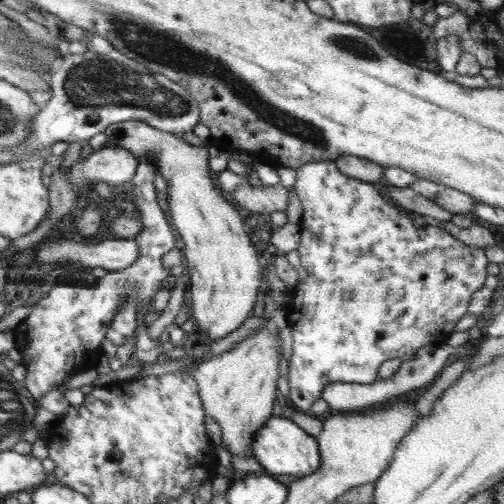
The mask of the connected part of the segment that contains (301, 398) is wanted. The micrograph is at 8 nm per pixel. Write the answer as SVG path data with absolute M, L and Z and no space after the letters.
M335 161L312 162L297 168L295 171L297 177L294 191L304 208L302 221L299 222L300 243L297 250L300 255L300 264L302 268L306 269L308 277L304 281L299 281L293 289L291 301L284 303L283 306L289 322L288 325L292 329L293 338L292 357L288 360L289 373L287 380L290 387L290 397L287 403L295 410L309 411L312 403L321 398L322 389L328 383L370 384L377 379L378 368L380 368L382 362L395 357L404 362L413 359L419 348L444 343L454 332L454 327L459 319L466 314L472 294L479 288L484 287L484 281L489 276L489 262L482 248L463 244L442 228L415 225L411 219L411 212L387 204L372 183L346 176L338 170Z

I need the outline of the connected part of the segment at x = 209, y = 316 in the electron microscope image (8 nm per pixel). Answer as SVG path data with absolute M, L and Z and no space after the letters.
M134 119L111 124L105 134L106 147L121 146L129 150L139 160L143 156L151 156L160 176L167 180L166 196L170 207L172 228L178 230L182 242L185 243L183 255L186 258L186 264L188 264L187 275L190 282L187 289L188 304L190 318L196 322L194 323L195 328L200 330L202 336L207 336L211 342L218 342L231 332L238 330L246 321L250 311L252 312L258 291L264 289L265 275L264 269L259 266L257 252L246 233L247 228L244 226L240 211L223 196L215 176L210 175L209 146L201 148L190 145L178 135L152 128L152 125Z

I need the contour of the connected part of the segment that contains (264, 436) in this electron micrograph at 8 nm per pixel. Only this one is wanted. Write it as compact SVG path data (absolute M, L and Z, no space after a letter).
M272 415L267 423L256 432L251 451L264 470L274 475L294 475L301 479L304 476L310 476L321 463L316 437L306 433L292 419L283 415Z

